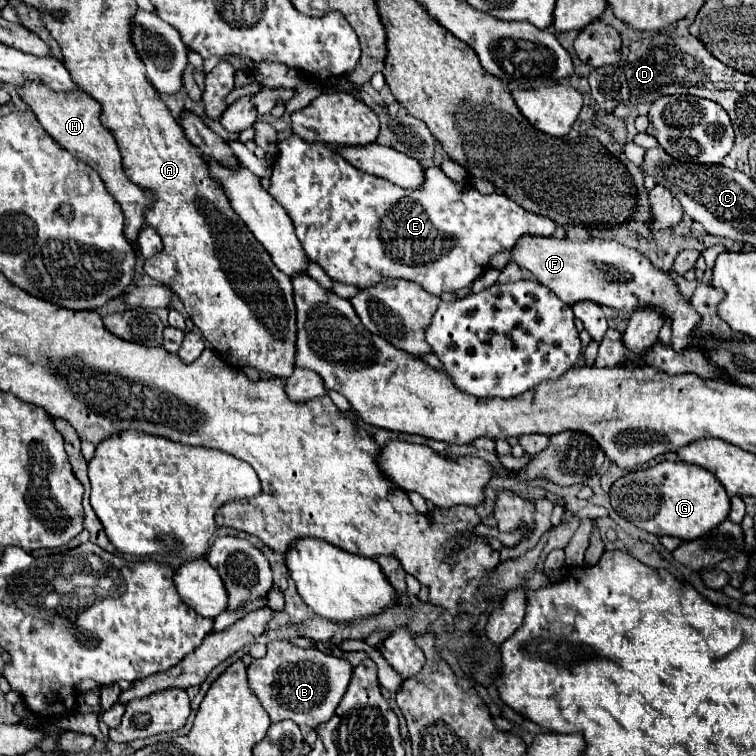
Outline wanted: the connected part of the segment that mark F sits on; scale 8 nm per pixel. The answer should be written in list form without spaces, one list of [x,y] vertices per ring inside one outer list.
[[[524,234],[510,248],[510,262],[528,270],[536,280],[550,288],[562,302],[572,304],[580,300],[592,300],[602,306],[632,312],[640,306],[656,306],[664,316],[672,316],[672,346],[680,352],[698,322],[698,314],[690,308],[688,300],[678,292],[670,276],[650,264],[646,256],[634,248],[622,246],[614,240],[584,240],[572,242],[568,238],[546,238]]]

